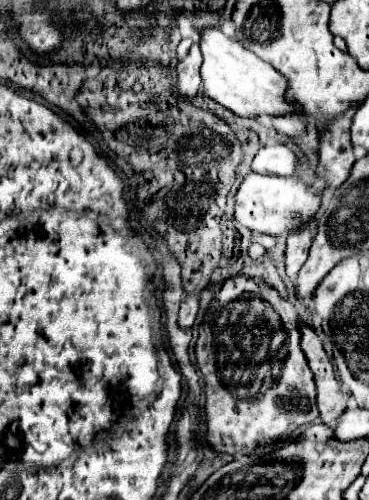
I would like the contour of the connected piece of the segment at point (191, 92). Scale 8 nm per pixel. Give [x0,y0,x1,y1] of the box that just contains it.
[178,44,202,98]

